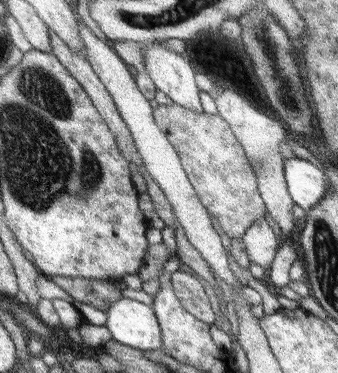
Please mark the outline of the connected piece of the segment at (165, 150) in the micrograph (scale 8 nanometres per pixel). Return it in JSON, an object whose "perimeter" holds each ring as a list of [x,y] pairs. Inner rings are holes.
{"perimeter":[[[84,22],[80,23],[80,32],[86,43],[85,55],[87,55],[87,59],[92,63],[96,74],[102,79],[107,91],[113,97],[120,115],[127,123],[127,127],[129,127],[129,131],[131,131],[131,135],[135,139],[137,151],[139,151],[147,171],[151,173],[153,179],[159,183],[162,190],[166,193],[174,207],[179,223],[183,225],[183,229],[186,231],[188,239],[211,264],[211,267],[216,271],[216,275],[231,284],[235,291],[237,288],[245,286],[240,283],[231,271],[228,253],[223,245],[223,240],[221,240],[221,234],[217,232],[211,214],[204,206],[197,190],[185,172],[178,151],[175,150],[167,135],[159,128],[154,117],[154,109],[151,107],[149,99],[139,90],[135,76],[129,73],[127,64],[112,48],[111,42],[103,43],[101,39],[98,39],[89,30],[89,27],[85,26]]]}

